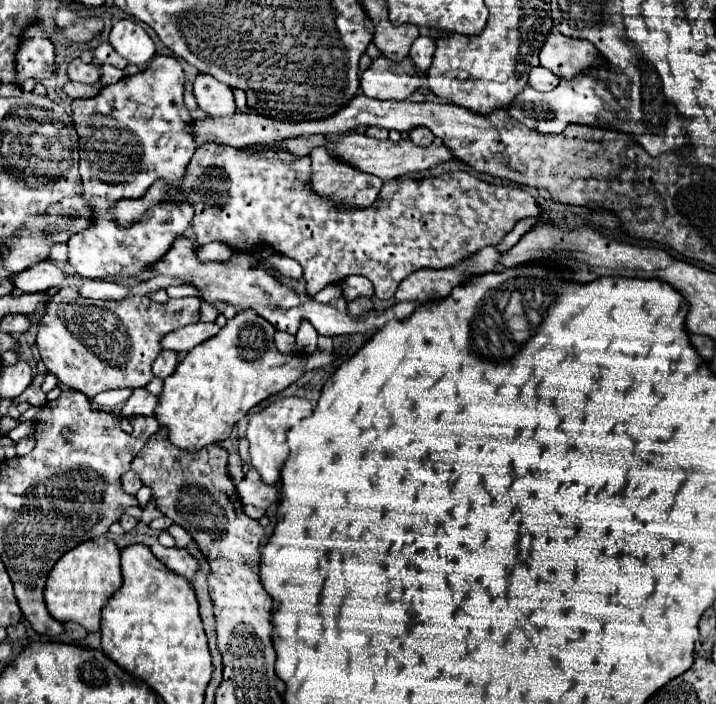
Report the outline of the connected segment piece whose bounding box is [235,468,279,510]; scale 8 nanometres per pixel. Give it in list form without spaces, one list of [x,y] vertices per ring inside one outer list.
[[[253,468],[245,472],[245,478],[235,486],[235,490],[243,504],[251,504],[263,510],[269,510],[279,500],[279,490],[275,486],[263,484],[261,476]]]

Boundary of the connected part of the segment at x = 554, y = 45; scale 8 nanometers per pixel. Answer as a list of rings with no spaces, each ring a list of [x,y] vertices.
[[[557,28],[549,30],[539,50],[539,64],[559,78],[571,78],[571,74],[589,70],[597,62],[599,54],[591,42],[561,36]]]

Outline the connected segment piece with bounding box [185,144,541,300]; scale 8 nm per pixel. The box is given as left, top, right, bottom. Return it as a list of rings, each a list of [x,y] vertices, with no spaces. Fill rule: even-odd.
[[[205,144],[203,148],[197,148],[197,152],[193,154],[191,158],[191,164],[187,166],[187,176],[185,176],[185,192],[189,196],[189,200],[195,204],[195,216],[193,216],[193,230],[195,230],[195,242],[199,246],[203,244],[209,244],[209,242],[223,242],[227,246],[231,246],[233,250],[243,250],[243,252],[251,252],[259,246],[265,244],[265,248],[273,250],[273,252],[279,252],[283,256],[289,256],[293,260],[297,260],[303,268],[303,278],[307,282],[307,294],[317,294],[321,288],[325,288],[327,284],[339,284],[343,282],[347,276],[365,276],[373,282],[373,288],[375,288],[375,296],[381,298],[381,300],[389,300],[393,298],[399,282],[403,278],[407,278],[409,274],[421,270],[421,268],[433,268],[433,270],[441,270],[441,268],[453,268],[457,264],[461,264],[465,258],[469,258],[471,254],[479,252],[481,248],[485,246],[497,246],[503,236],[507,232],[513,230],[513,226],[521,220],[521,218],[537,218],[541,214],[535,198],[527,192],[527,190],[521,190],[521,188],[513,188],[513,186],[495,186],[495,184],[487,184],[487,182],[481,182],[477,180],[475,176],[467,174],[467,172],[453,172],[453,174],[443,174],[439,178],[425,178],[425,180],[419,180],[419,182],[403,182],[401,186],[401,180],[393,180],[393,182],[387,182],[387,198],[385,194],[379,196],[379,204],[375,204],[377,208],[373,210],[373,206],[369,208],[361,208],[361,210],[355,210],[355,208],[339,208],[335,204],[329,204],[327,198],[319,198],[311,192],[309,188],[309,166],[311,160],[309,156],[305,156],[305,160],[291,160],[291,156],[287,156],[285,152],[243,152],[239,148],[231,148],[231,146],[223,146],[219,148],[217,144]]]

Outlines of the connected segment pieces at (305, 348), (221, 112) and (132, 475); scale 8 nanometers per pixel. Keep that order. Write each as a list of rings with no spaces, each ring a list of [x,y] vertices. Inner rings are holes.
[[[304,320],[295,335],[298,350],[306,354],[311,354],[316,351],[318,336],[319,334],[315,328]]]
[[[199,74],[193,84],[193,94],[195,94],[197,106],[209,116],[233,116],[235,114],[235,100],[233,100],[231,88],[215,80],[213,76]]]
[[[133,470],[125,472],[125,474],[121,476],[121,482],[123,482],[123,488],[125,488],[129,494],[137,494],[137,490],[143,486],[143,482],[141,482],[139,474],[137,474],[137,472],[133,472]]]

